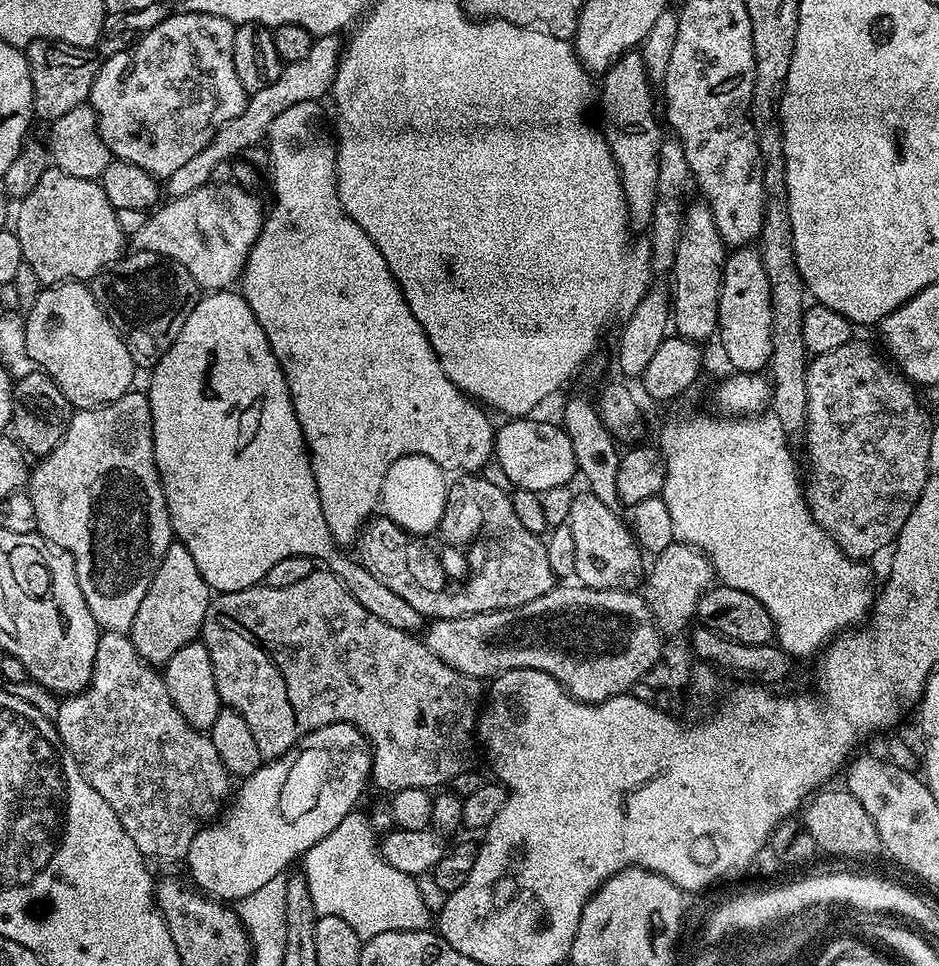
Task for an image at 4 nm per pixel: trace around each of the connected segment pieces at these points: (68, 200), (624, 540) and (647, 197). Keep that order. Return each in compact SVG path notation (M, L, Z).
M49 166L46 174L38 178L38 186L34 186L34 190L30 190L30 194L19 201L17 208L20 209L14 212L14 231L22 246L24 263L34 270L34 274L38 274L41 285L91 281L93 276L115 264L125 251L126 236L124 240L124 232L120 229L121 217L117 209L113 208L110 198L106 198L103 183L74 178L55 166Z
M581 491L574 498L567 523L574 533L574 558L578 558L575 579L583 587L632 590L641 583L646 572L646 560L644 564L642 549L632 535L631 527L620 521L620 514L617 509L603 504L602 498L594 498L590 491Z
M639 51L627 52L618 62L614 62L603 73L604 85L598 88L598 108L604 115L602 131L604 140L610 146L612 157L620 171L620 185L624 191L624 204L628 208L628 222L633 229L645 229L652 221L652 205L655 202L656 185L658 181L658 156L662 133L656 125L656 108L652 105L652 88L648 85L648 68L640 57Z

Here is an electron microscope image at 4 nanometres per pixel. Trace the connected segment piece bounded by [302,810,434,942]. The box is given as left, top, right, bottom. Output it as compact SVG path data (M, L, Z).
M360 810L349 812L322 842L314 842L310 850L304 853L302 865L304 864L304 880L308 883L308 896L312 899L312 908L317 917L333 916L342 918L342 922L350 925L350 930L358 934L361 942L374 938L378 934L387 932L423 932L433 923L434 916L428 913L428 904L420 893L420 888L415 879L402 870L394 870L390 862L384 860L378 847L378 833L372 828L369 817Z

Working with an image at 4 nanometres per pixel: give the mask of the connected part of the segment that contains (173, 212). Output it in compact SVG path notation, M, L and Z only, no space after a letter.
M235 182L224 185L206 183L198 190L190 190L190 194L186 194L182 198L169 199L168 204L161 203L149 215L153 216L137 230L133 240L131 237L131 245L133 242L132 246L137 251L162 254L166 258L186 266L186 270L190 270L190 274L201 289L227 289L241 279L244 264L247 262L250 250L264 225L266 208L265 205L260 205L260 200L256 195L255 191L241 188Z

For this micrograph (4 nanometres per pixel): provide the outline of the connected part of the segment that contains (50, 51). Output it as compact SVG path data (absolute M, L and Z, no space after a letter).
M35 40L26 49L26 80L32 83L32 111L45 122L62 118L62 114L85 103L96 77L98 56L91 48L70 46L61 40Z

